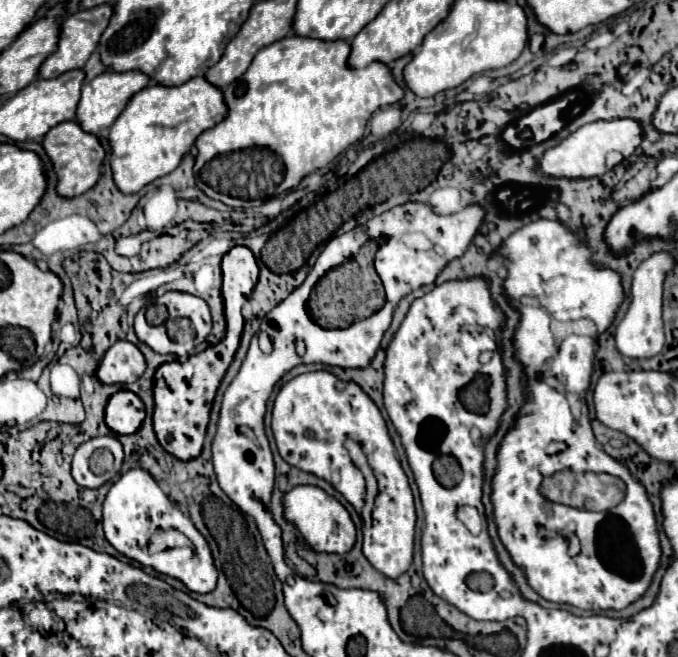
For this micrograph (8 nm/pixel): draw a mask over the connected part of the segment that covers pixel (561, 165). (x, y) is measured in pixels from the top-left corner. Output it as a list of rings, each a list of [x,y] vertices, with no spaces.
[[[616,118],[616,120],[596,120],[584,124],[574,134],[564,138],[558,146],[548,148],[540,160],[540,170],[548,176],[558,178],[594,178],[602,176],[606,168],[606,154],[620,152],[628,158],[642,142],[642,126],[638,120],[632,118]]]

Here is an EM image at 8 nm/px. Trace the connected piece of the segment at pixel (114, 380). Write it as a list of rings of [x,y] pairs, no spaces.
[[[118,340],[104,354],[98,366],[98,378],[104,384],[130,384],[136,382],[146,370],[144,354],[128,340]]]

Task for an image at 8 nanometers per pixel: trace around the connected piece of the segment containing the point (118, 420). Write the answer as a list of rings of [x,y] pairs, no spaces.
[[[118,390],[106,406],[106,424],[116,434],[134,434],[144,420],[144,402],[130,390]]]

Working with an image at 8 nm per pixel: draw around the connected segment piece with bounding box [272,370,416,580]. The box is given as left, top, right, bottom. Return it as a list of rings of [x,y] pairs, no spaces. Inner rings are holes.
[[[320,370],[292,378],[276,396],[272,408],[272,432],[280,456],[318,478],[331,483],[354,508],[364,506],[364,476],[354,466],[344,440],[352,438],[362,446],[370,468],[378,480],[378,498],[372,512],[372,525],[363,532],[362,551],[371,565],[386,578],[396,580],[412,564],[414,548],[414,498],[408,478],[396,458],[396,448],[388,436],[386,422],[368,394],[354,382],[342,384],[334,374]]]

